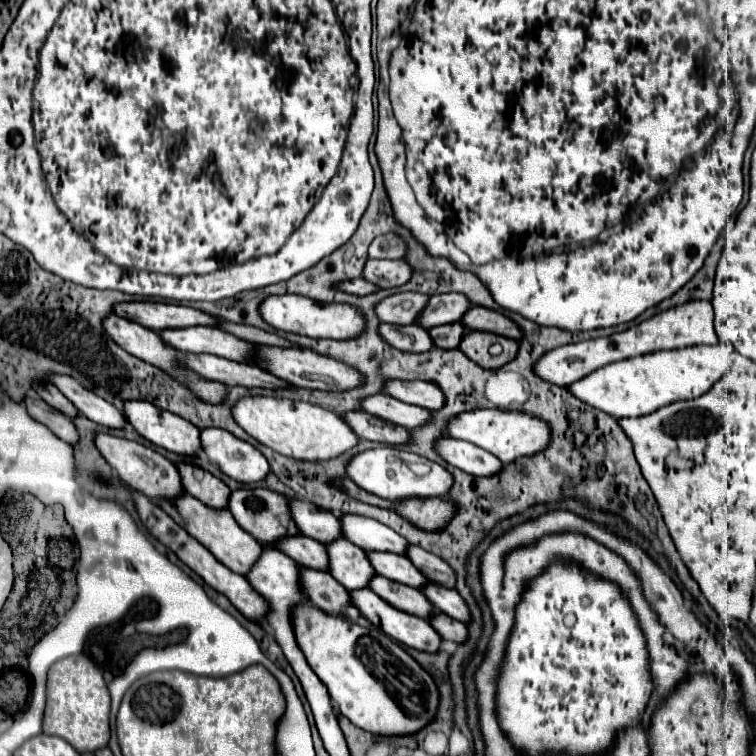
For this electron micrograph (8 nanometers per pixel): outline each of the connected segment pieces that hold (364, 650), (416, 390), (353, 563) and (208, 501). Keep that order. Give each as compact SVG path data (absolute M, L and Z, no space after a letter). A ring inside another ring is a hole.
M310 603L294 609L294 631L312 671L328 687L338 711L356 727L384 737L414 735L434 721L440 691L426 669L380 627L360 627L344 617L332 617Z
M392 381L392 385L386 385L386 391L388 395L404 403L420 405L430 411L438 411L446 403L446 397L440 387L426 381Z
M348 539L336 541L336 545L326 545L330 557L330 575L336 577L348 591L366 589L370 579L376 577L366 551Z
M180 463L178 465L182 481L184 481L184 489L188 495L200 499L204 505L212 507L212 509L226 509L228 507L228 497L230 497L230 489L226 483L222 483L218 477L214 477L212 473L200 469L200 473L196 473L196 467L190 463Z

